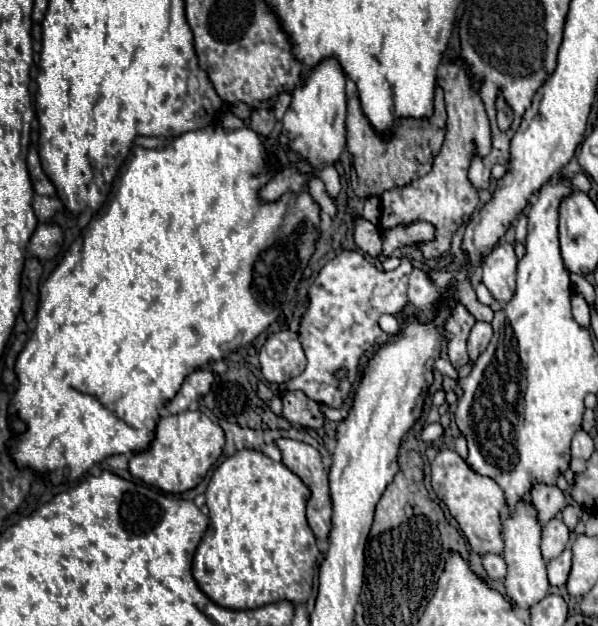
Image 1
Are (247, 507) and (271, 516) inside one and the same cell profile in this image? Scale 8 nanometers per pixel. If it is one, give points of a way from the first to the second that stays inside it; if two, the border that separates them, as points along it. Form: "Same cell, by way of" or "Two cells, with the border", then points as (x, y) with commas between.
Same cell, by way of (258, 523)

